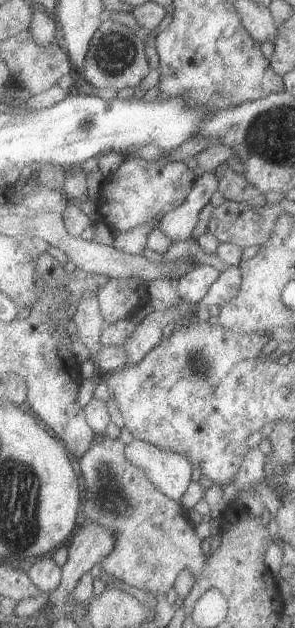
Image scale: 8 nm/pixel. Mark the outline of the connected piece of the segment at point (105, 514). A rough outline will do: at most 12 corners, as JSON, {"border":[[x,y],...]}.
{"border":[[98,434],[81,518],[109,528],[103,572],[154,596],[210,553],[179,501]]}

